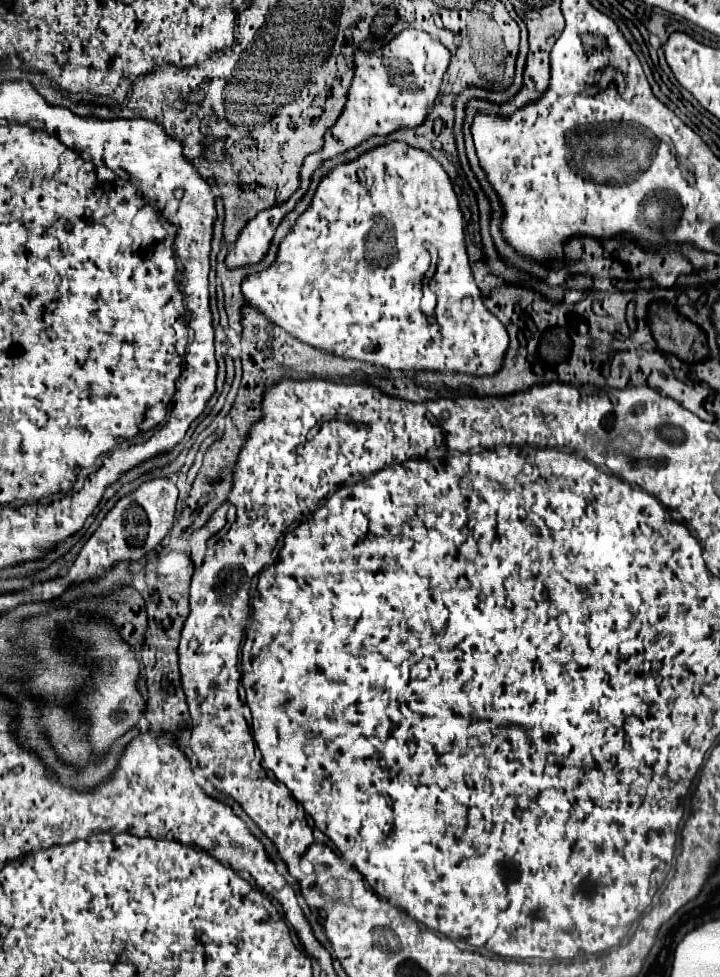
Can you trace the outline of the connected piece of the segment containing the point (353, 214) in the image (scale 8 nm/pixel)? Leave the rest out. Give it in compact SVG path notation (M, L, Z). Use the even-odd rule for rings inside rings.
M387 142L387 144L381 144L381 146L373 146L367 152L363 152L361 156L357 156L355 160L349 160L349 162L343 162L343 164L331 168L321 178L309 208L297 218L295 226L281 240L275 262L259 274L245 276L245 280L241 282L241 292L243 292L245 300L253 308L257 308L269 322L283 328L285 332L289 332L291 336L295 336L303 344L309 344L311 348L317 348L321 352L333 354L333 356L343 358L343 360L363 360L367 364L383 366L387 370L467 374L467 376L477 376L479 378L479 376L497 374L501 370L505 352L509 348L509 334L507 334L505 326L485 308L481 292L479 292L479 288L473 280L469 260L467 260L467 252L465 252L465 240L463 240L463 214L459 210L459 202L457 202L457 196L455 196L453 186L449 182L449 176L445 174L441 164L435 158L431 158L429 152L423 152L423 150L413 148L409 144L403 144L403 142ZM433 256L437 256L437 266L435 266L435 274L429 278L429 284L433 284L433 288L439 288L439 292L435 292L437 308L435 308L433 315L423 316L420 310L421 294L423 294L421 292L421 280L423 280L423 274L427 272Z

